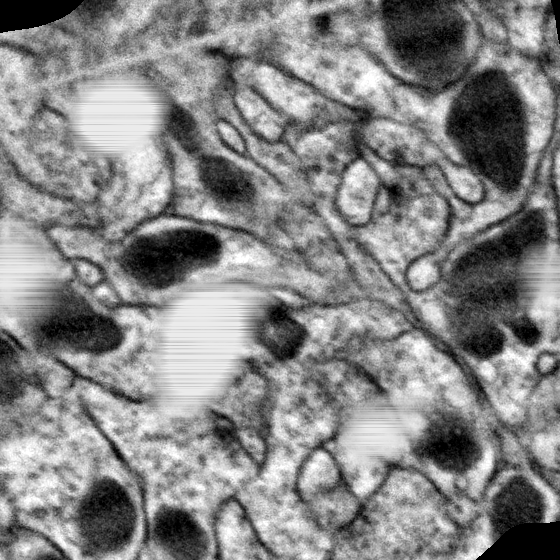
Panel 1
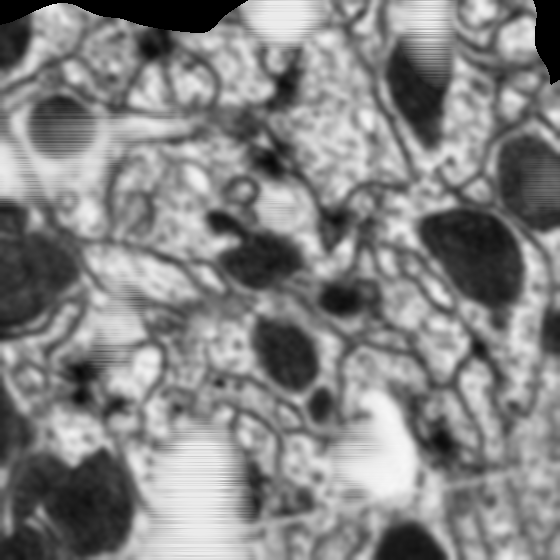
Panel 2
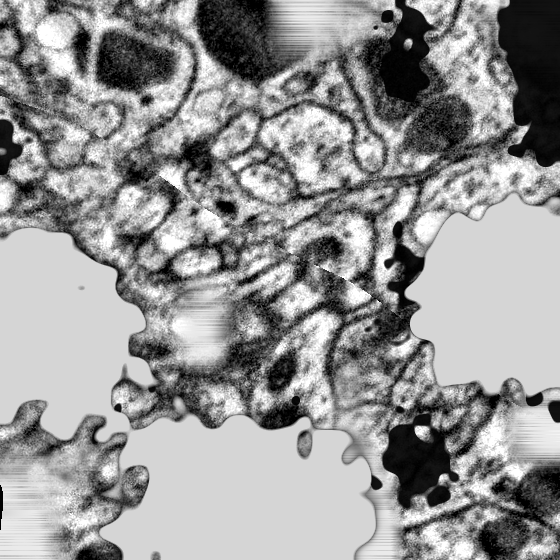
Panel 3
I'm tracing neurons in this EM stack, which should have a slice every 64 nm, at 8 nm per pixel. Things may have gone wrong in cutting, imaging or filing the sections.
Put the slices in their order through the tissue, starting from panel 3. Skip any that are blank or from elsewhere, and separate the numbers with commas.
3, 1, 2

